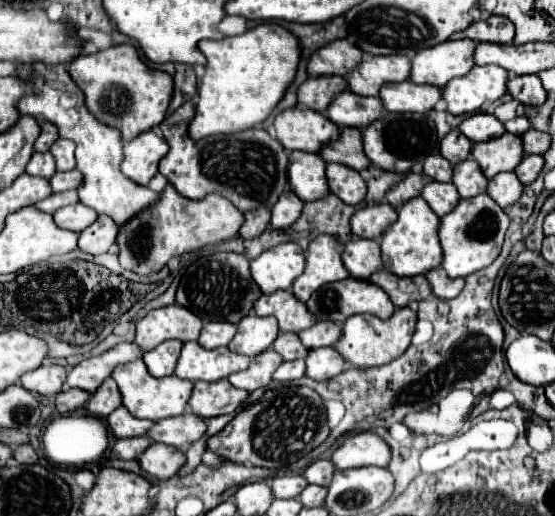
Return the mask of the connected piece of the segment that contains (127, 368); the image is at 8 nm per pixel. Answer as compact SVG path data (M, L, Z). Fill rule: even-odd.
M136 361L136 363L128 363L124 367L116 367L114 375L112 375L120 387L120 393L122 393L122 403L124 407L138 419L150 419L150 421L162 421L162 419L168 419L168 417L176 417L176 415L182 415L186 413L186 405L188 405L188 399L192 395L192 389L194 389L194 383L192 381L186 381L186 379L180 379L176 375L172 377L162 377L162 379L156 379L148 373L144 361Z

